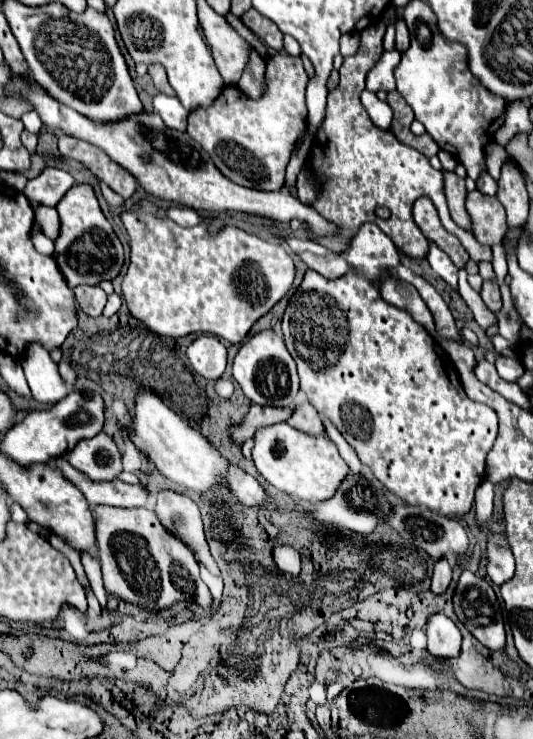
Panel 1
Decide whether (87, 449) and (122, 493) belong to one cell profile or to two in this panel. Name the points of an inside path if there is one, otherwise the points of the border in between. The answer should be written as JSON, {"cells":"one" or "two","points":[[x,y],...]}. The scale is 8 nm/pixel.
{"cells":"two","points":[[67,456],[69,463],[75,469],[77,469],[77,471],[84,473],[84,476],[89,477],[91,481],[114,481],[115,479],[119,478]]}

